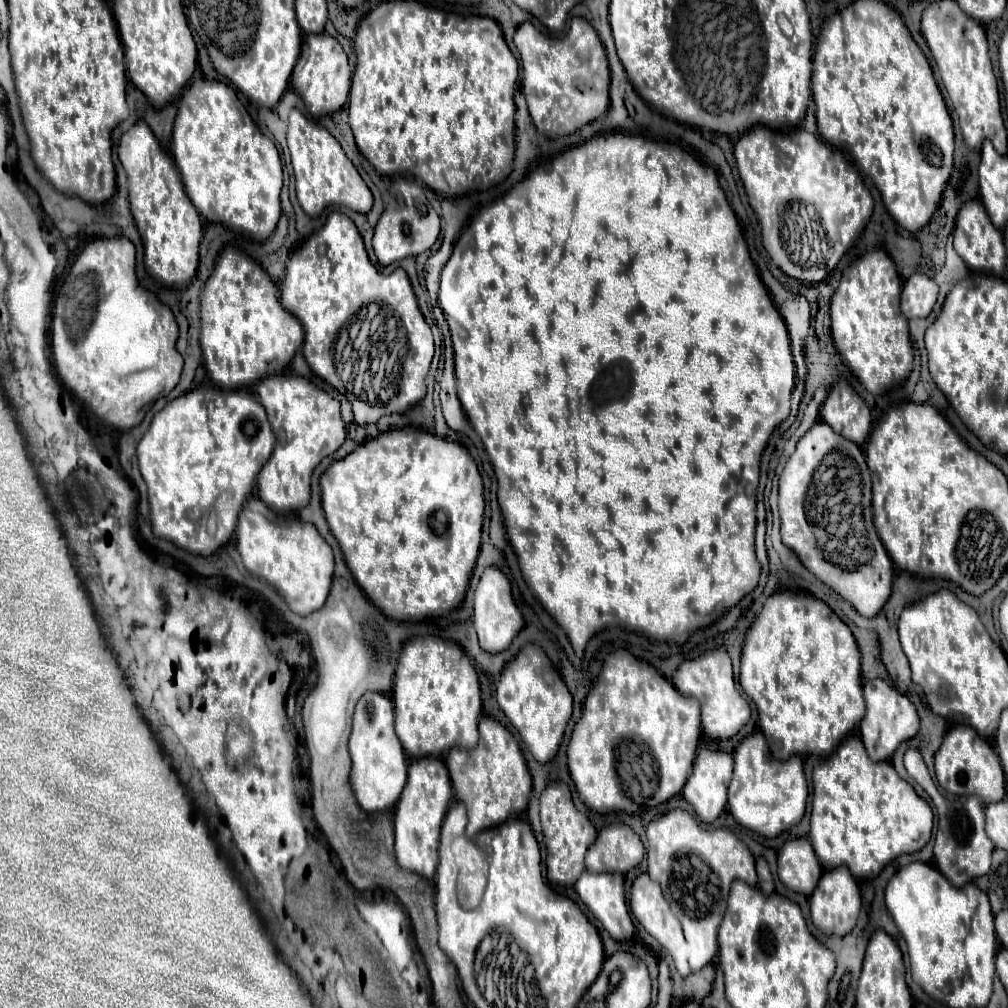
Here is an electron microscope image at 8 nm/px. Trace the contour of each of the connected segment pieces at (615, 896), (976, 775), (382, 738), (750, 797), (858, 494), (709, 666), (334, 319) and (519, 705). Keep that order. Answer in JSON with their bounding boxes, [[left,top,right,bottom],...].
[[576,872,636,942],[936,726,1004,804],[348,692,409,814],[728,732,808,838],[778,422,894,618],[672,650,750,740],[280,212,434,424],[496,644,572,762]]

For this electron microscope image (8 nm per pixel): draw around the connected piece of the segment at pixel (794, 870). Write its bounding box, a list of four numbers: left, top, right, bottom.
[778,838,822,896]

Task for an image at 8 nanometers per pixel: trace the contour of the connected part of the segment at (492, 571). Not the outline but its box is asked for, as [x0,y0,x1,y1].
[472,566,524,654]

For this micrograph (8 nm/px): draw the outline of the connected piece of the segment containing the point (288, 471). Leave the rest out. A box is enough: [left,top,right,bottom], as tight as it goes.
[258,374,344,512]

